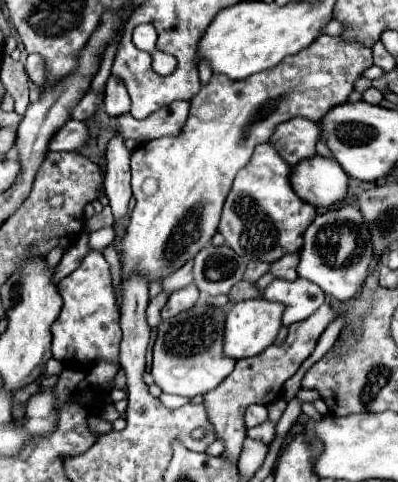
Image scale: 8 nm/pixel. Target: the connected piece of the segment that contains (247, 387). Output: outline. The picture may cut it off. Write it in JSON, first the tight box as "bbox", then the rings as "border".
{"bbox":[204,304,336,462],"border":[[[322,304],[310,318],[298,322],[298,326],[296,324],[288,326],[288,338],[282,346],[270,346],[266,352],[262,352],[254,358],[238,360],[234,372],[222,384],[218,384],[214,390],[204,394],[204,406],[210,416],[210,422],[214,424],[218,438],[222,438],[226,444],[226,450],[224,450],[226,458],[236,462],[240,456],[242,442],[246,438],[244,410],[252,404],[270,404],[280,396],[284,382],[290,376],[294,376],[296,370],[300,368],[300,364],[314,352],[320,334],[326,330],[326,326],[334,318],[336,318],[336,312],[330,308],[330,304]]]}

